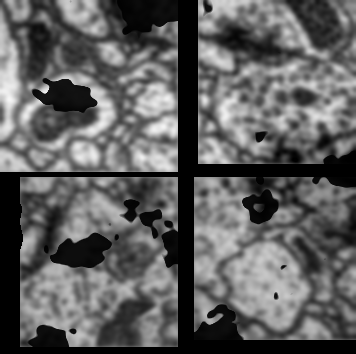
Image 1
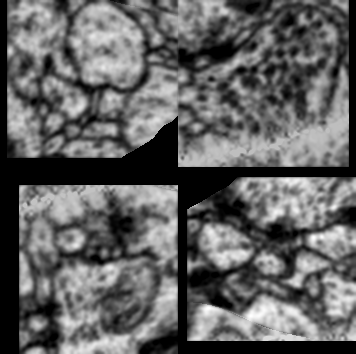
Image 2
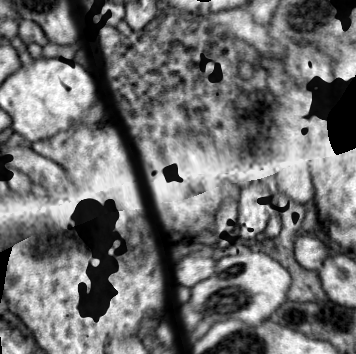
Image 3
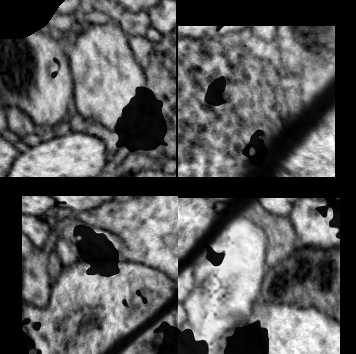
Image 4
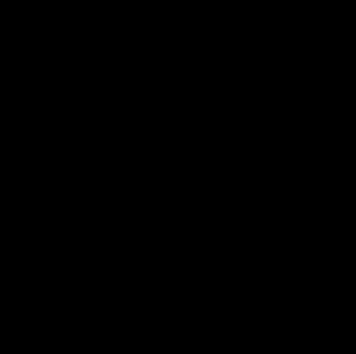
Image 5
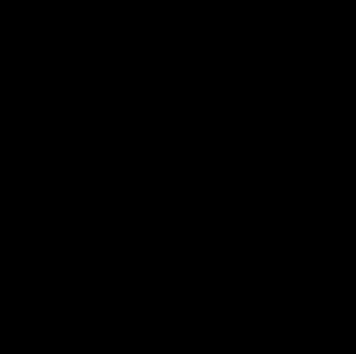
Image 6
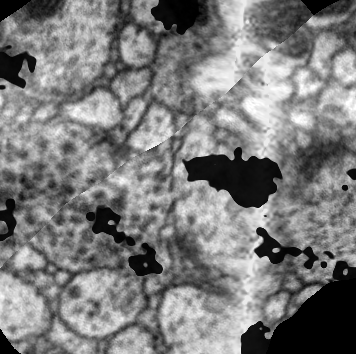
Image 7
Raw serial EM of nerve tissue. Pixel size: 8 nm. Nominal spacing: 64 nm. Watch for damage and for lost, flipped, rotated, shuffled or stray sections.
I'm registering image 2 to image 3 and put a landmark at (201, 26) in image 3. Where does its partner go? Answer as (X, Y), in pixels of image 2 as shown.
(310, 8)

